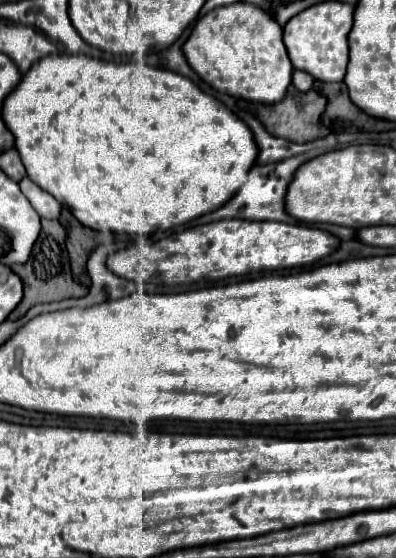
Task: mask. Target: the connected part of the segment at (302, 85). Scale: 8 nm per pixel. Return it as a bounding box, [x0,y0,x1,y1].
[292,70,314,92]

